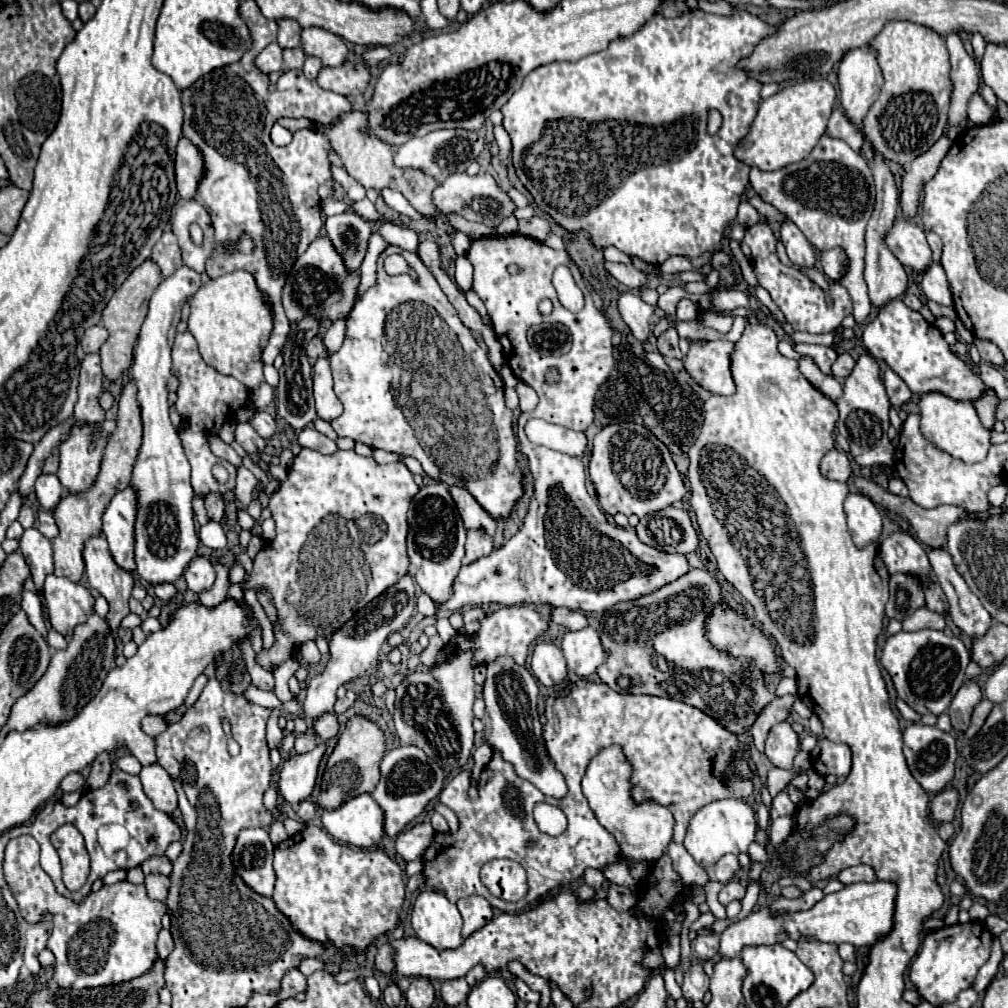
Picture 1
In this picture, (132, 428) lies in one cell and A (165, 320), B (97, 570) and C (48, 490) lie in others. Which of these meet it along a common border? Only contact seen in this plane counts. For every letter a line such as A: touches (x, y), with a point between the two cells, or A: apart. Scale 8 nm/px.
A: touches (141, 427)
B: touches (83, 556)
C: touches (59, 502)

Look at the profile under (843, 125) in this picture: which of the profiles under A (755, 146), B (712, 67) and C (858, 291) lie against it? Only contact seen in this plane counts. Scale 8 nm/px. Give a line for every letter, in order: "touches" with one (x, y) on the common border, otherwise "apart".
A: touches (829, 118)
B: apart
C: touches (843, 141)

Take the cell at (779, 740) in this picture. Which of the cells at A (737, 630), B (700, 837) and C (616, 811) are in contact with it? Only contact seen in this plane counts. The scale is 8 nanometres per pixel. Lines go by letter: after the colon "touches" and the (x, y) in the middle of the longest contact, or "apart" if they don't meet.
A: apart
B: apart
C: apart

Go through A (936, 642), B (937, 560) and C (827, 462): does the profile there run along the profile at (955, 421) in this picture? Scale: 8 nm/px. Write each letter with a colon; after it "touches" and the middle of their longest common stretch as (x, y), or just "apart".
A: apart
B: apart
C: apart

